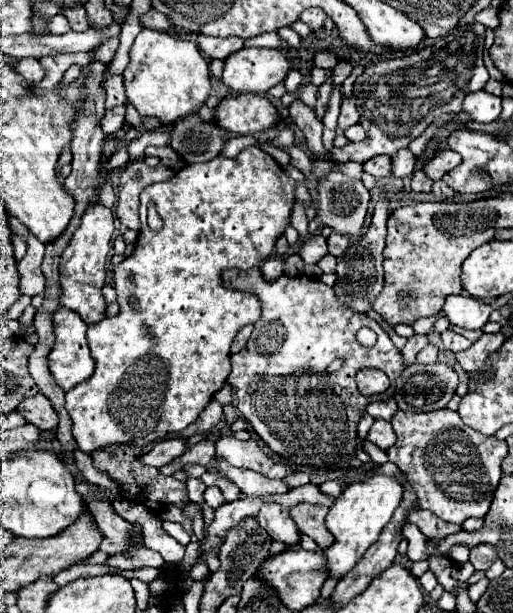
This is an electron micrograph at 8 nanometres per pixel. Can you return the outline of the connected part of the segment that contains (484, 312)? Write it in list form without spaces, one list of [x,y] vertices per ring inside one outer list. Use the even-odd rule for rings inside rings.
[[[460,294],[460,296],[446,298],[442,312],[450,318],[452,324],[456,324],[460,328],[480,330],[488,322],[492,306],[480,302],[480,300],[472,298],[472,296]]]

